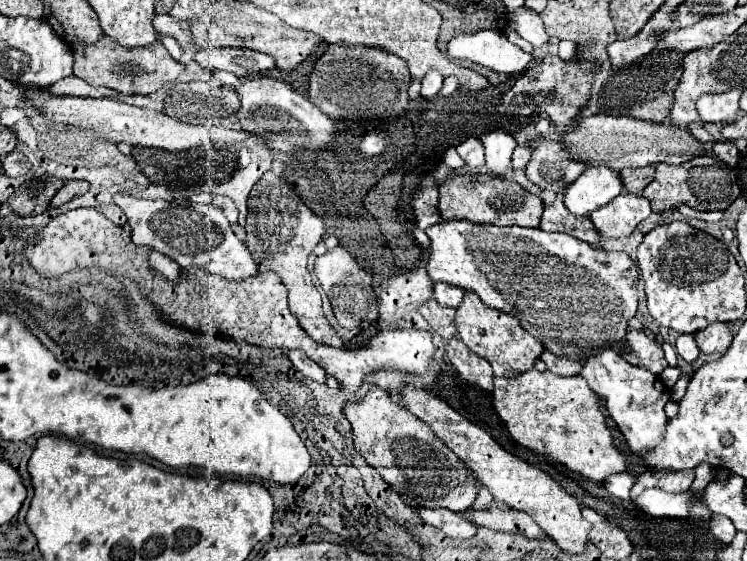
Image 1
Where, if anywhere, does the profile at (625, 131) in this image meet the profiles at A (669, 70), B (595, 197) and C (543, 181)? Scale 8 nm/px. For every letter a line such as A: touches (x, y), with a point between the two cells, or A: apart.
A: touches (634, 116)
B: touches (604, 165)
C: touches (570, 153)

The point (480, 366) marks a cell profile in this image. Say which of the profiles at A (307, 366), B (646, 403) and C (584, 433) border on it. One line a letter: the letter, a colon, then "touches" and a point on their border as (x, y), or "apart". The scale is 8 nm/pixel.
A: apart
B: apart
C: touches (492, 384)

